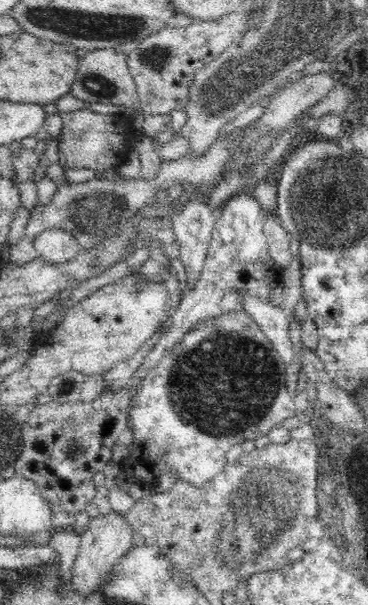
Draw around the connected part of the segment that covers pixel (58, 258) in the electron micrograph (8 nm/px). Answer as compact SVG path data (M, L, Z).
M50 228L33 240L39 259L51 264L66 263L81 253L78 240L69 232Z

